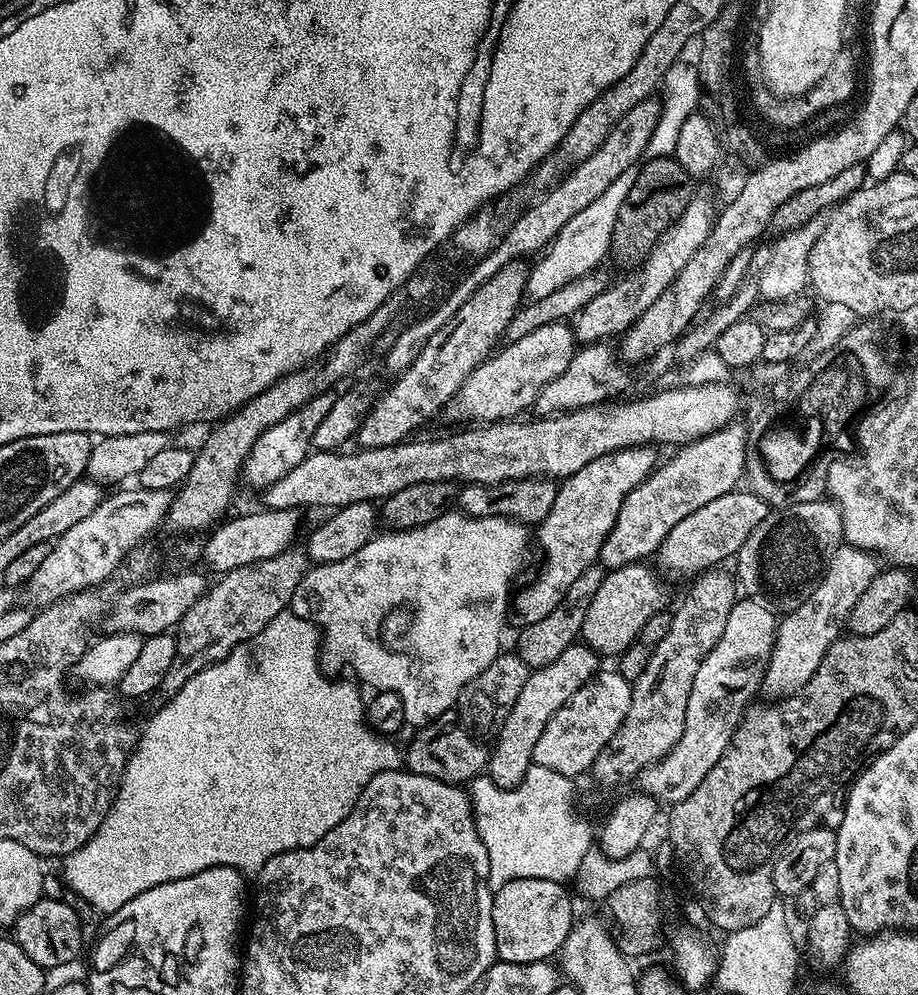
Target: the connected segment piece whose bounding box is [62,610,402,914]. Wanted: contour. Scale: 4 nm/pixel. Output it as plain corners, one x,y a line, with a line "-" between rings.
285,610
282,614
278,614
278,618
274,618
274,622
270,622
270,626
266,626
266,630
262,630
258,634
254,634
254,638
250,638
246,642
242,642
238,646
234,646
234,650
230,650
230,654
225,660
219,660
217,664
211,664
208,668
203,668
198,674
194,674
184,683
182,690
178,690
167,701
165,708
160,708
152,716
152,721
145,726
144,732
139,733
135,748
132,749
128,761
124,764
124,772
120,775
120,783
116,786
116,791
112,797
112,805
108,807
108,812
104,816
104,821
98,826
98,830
85,842
81,848
74,850
70,855
63,857
62,877
65,885
69,889
76,891
86,899
87,902
97,909
101,914
111,914
122,906
126,906
126,902
130,902
130,898
138,898
138,894
142,894
146,890
150,890
154,886
162,886
166,882
174,882
178,878
190,878
190,874
198,874
202,870
210,870
214,866
226,866
227,868
237,868
242,874
259,873
262,866
266,866
266,862
270,862
270,858
274,858
274,854
282,854
289,852
295,848
309,848
314,846
314,842
318,842
326,834
330,834
330,830
334,830
334,826
338,826
338,822
342,822
342,818
346,818
346,814
350,814
350,810
358,802
358,798
362,794
364,787
370,782
370,778
374,778
374,774
385,772
391,768
400,768
402,764
401,749
396,749
392,745
393,741
389,737
379,733
372,727
366,715
365,697
360,697
360,692
355,688
357,685
351,679
348,680
331,680
329,673
322,667
322,633
311,620
296,615
291,610

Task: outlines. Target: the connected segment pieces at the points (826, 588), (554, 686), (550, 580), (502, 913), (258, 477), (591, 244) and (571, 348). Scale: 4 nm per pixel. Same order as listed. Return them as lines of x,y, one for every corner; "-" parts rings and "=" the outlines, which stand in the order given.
847,542
834,550
818,583
807,593
809,596
776,625
774,650
760,684
760,692
768,695
769,701
783,700
810,682
826,650
830,650
833,642
840,639
842,629
848,623
850,610
854,610
854,602
858,602
866,586
874,582
877,571
878,560
871,552
863,552
=
577,642
566,646
550,666
529,671
526,686
522,686
522,694
518,694
518,702
514,702
506,722
495,733
496,745
490,748
486,772
499,788
514,788
523,782
526,770
534,764
534,746
538,746
538,738
542,738
546,722
550,722
553,714
562,710
562,706
566,706
566,702
570,702
570,698
574,698
574,694
592,680
601,667
600,663
601,657
593,648
=
652,446
620,448
595,458
572,476
563,477
550,514
546,514
538,526
544,565
540,573
514,596
514,612
520,615
521,625
542,622
550,610
564,601
575,580
582,578
582,570
599,561
602,542
606,542
610,530
614,530
622,502
626,502
630,490
648,479
657,465
655,450
=
512,879
493,893
497,957
510,963
543,962
557,955
576,920
567,888
550,879
=
332,390
318,394
310,398
310,402
306,402
301,408
291,412
286,418
282,418
282,422
270,426
270,430
263,432
244,463
243,483
246,482
250,487
259,488
259,490
268,489
273,486
274,482
278,482
280,478
285,477
290,470
294,470
299,463
303,462
313,451
314,430
318,430
322,418
330,414
330,406
334,406
336,397
337,393
=
636,168
626,170
626,174
617,178
599,198
594,198
594,202
590,202
586,210
574,214
574,218
570,218
570,222
562,226
560,233
539,257
541,260
536,265
531,265
527,290
531,299
547,298
549,294
554,294
554,290
562,290
566,282
574,282
574,278
582,278
582,274
597,271
601,267
600,263
609,259
614,222
618,222
618,210
622,210
622,202
626,202
626,194
630,194
630,186
634,186
636,173
=
564,322
538,326
534,334
526,334
526,338
505,345
472,371
458,394
445,405
444,416
448,415
452,420
474,420
470,422
511,421
521,415
519,412
527,408
529,411
535,405
542,388
548,382
554,382
554,378
570,366
572,355
578,351
571,327

